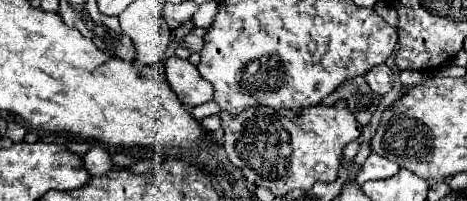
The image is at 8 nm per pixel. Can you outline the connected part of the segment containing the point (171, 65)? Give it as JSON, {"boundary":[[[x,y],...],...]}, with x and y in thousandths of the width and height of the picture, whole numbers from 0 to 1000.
{"boundary":[[[377,274],[364,284],[355,303],[355,383],[368,453],[398,532],[420,532],[454,502],[458,473],[454,423],[437,403],[437,383],[428,383],[424,343],[407,303],[385,294]]]}

